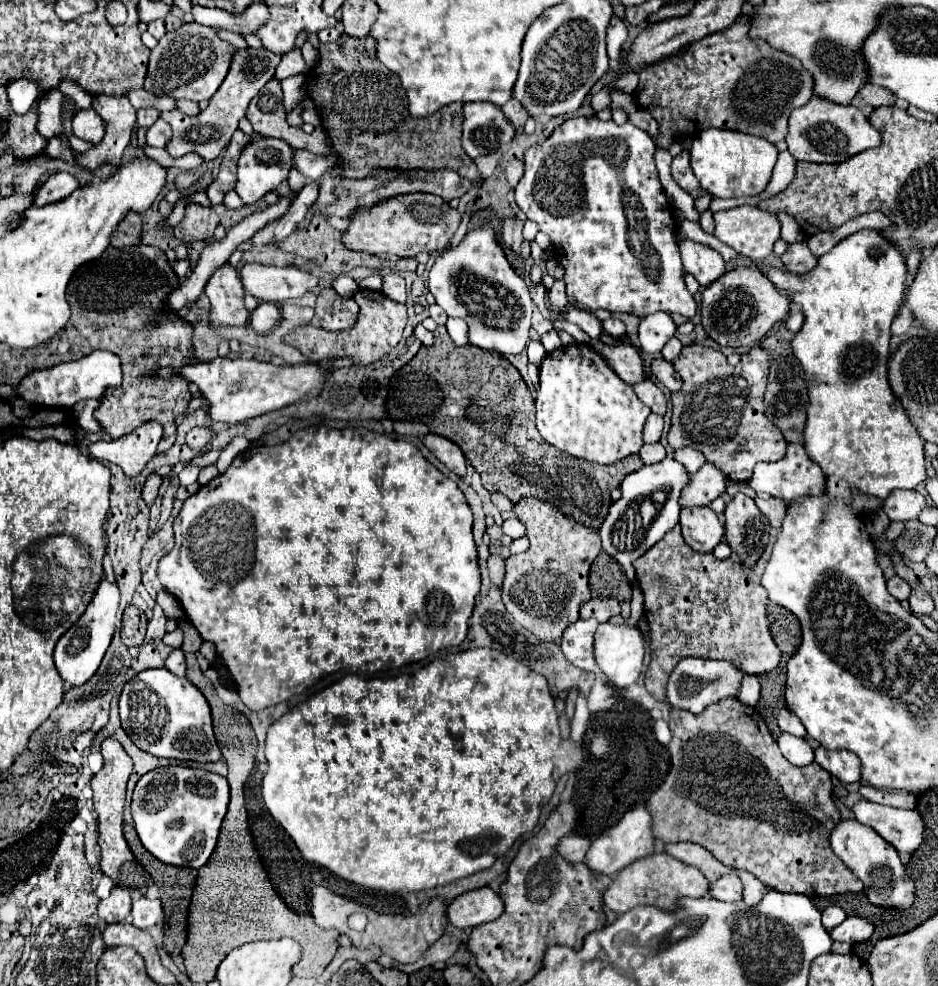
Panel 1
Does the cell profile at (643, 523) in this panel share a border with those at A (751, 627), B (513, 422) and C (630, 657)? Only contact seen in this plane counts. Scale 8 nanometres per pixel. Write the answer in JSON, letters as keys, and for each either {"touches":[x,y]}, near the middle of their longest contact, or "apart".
{"A":{"touches":[649,549]},"B":{"touches":[604,517]},"C":"apart"}

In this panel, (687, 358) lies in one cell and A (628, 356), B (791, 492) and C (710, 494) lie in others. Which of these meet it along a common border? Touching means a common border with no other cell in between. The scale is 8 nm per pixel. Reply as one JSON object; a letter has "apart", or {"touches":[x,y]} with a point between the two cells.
{"A":"apart","B":{"touches":[768,461]},"C":{"touches":[718,469]}}

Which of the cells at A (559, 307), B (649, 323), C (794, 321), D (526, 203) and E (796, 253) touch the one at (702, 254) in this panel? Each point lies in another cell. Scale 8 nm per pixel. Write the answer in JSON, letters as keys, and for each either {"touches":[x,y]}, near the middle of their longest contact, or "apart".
{"A":"apart","B":"apart","C":"apart","D":{"touches":[680,258]},"E":"apart"}

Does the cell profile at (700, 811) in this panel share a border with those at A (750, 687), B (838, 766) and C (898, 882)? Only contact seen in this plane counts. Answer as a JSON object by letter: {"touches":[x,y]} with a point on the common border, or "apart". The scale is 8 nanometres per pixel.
{"A":{"touches":[743,703]},"B":{"touches":[822,767]},"C":{"touches":[842,859]}}

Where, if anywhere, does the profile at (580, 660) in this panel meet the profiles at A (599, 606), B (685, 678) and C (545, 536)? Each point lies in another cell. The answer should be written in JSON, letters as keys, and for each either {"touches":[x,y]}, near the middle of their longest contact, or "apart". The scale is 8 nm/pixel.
{"A":{"touches":[591,617]},"B":"apart","C":{"touches":[566,628]}}

